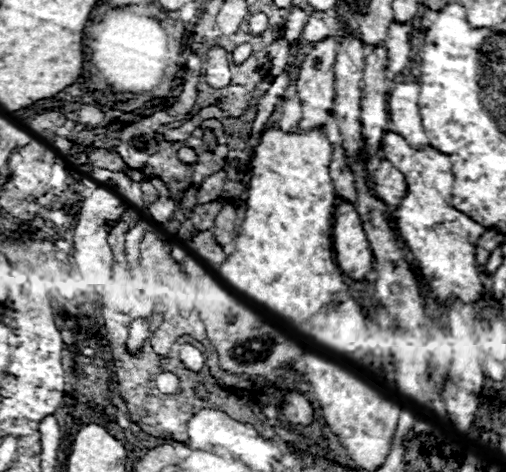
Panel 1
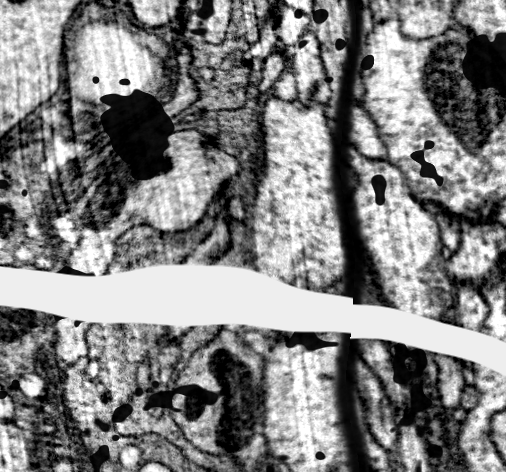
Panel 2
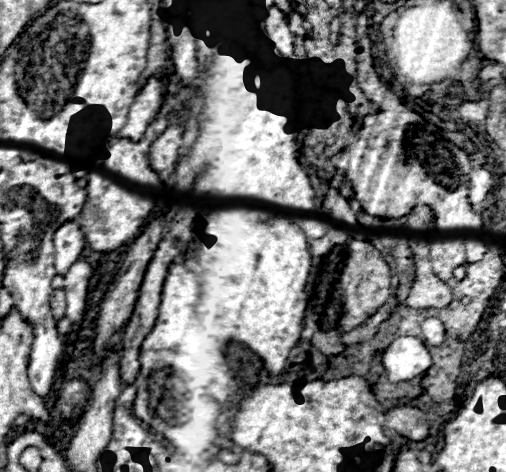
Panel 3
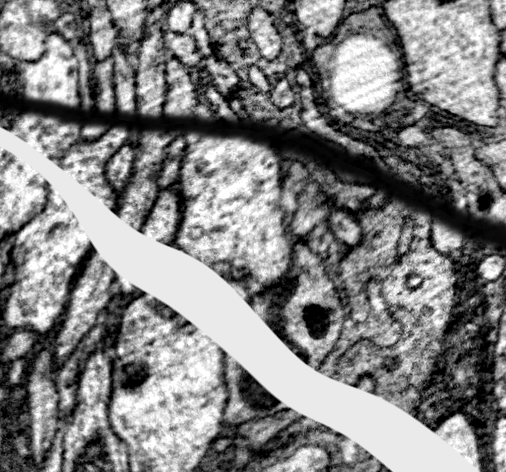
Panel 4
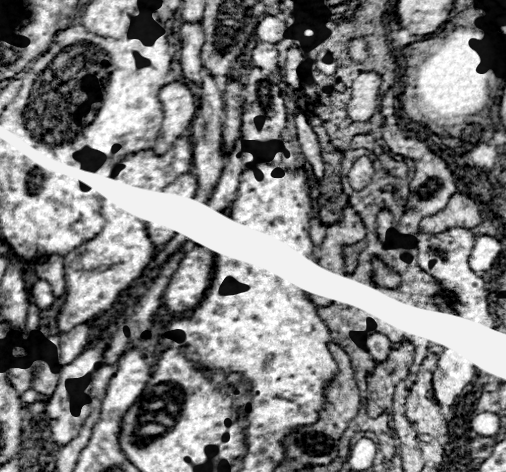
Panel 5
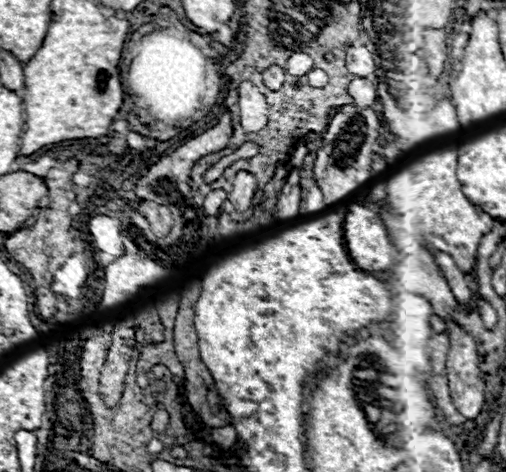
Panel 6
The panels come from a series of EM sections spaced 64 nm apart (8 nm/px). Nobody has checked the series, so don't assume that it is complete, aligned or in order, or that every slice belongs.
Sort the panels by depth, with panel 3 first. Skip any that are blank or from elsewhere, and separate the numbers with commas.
3, 2, 4, 1, 5, 6

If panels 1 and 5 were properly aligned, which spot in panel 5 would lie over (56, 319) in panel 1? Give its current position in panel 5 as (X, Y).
(491, 455)

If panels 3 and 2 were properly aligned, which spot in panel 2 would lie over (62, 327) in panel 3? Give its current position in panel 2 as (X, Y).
(465, 428)

